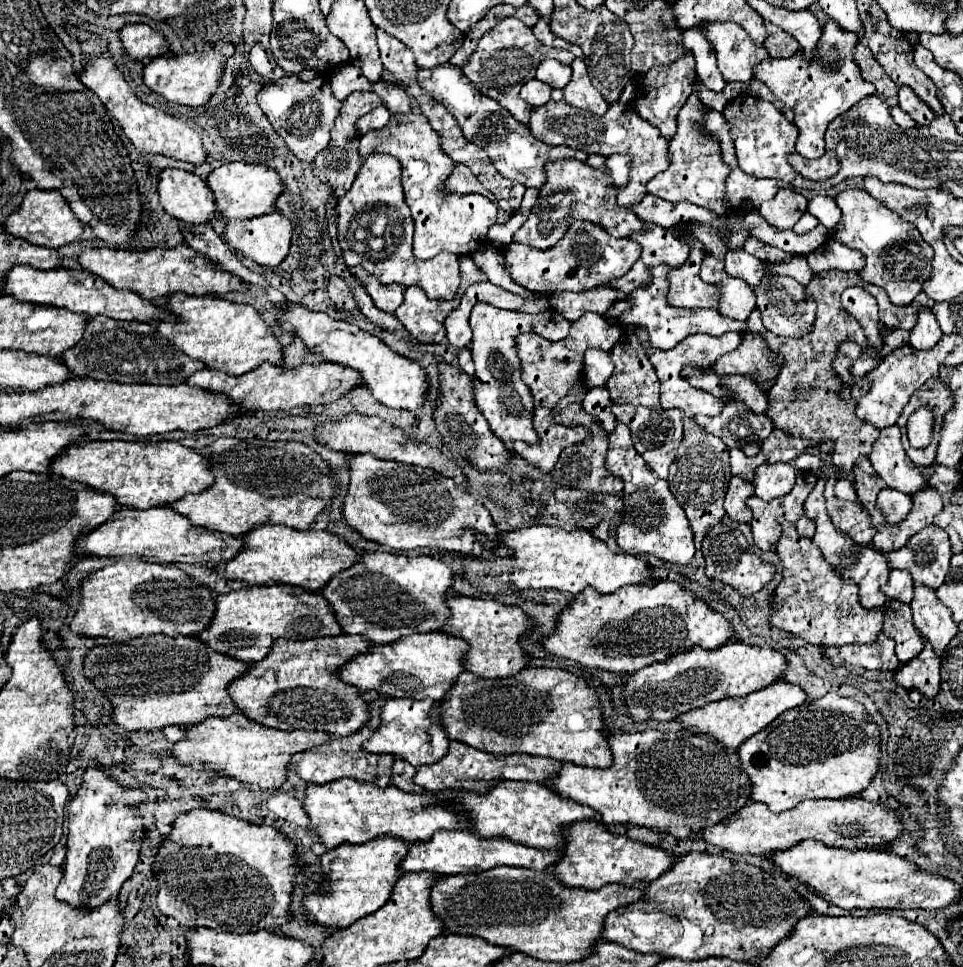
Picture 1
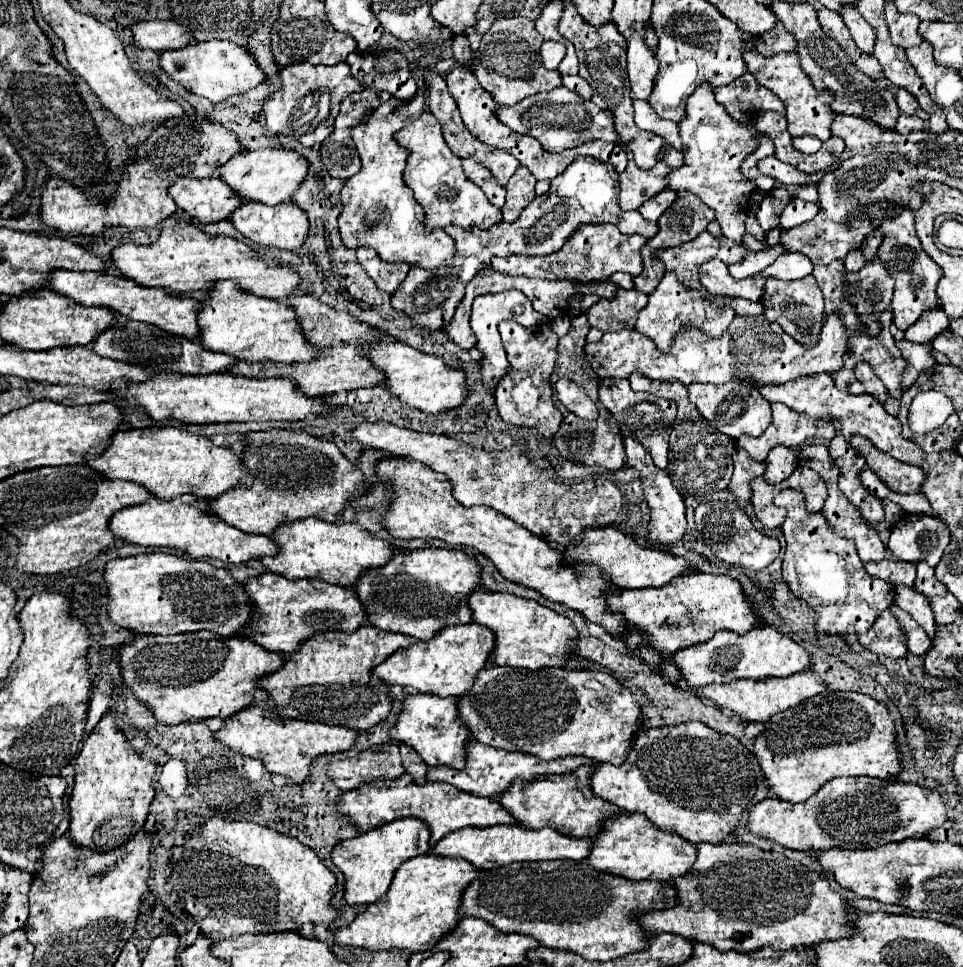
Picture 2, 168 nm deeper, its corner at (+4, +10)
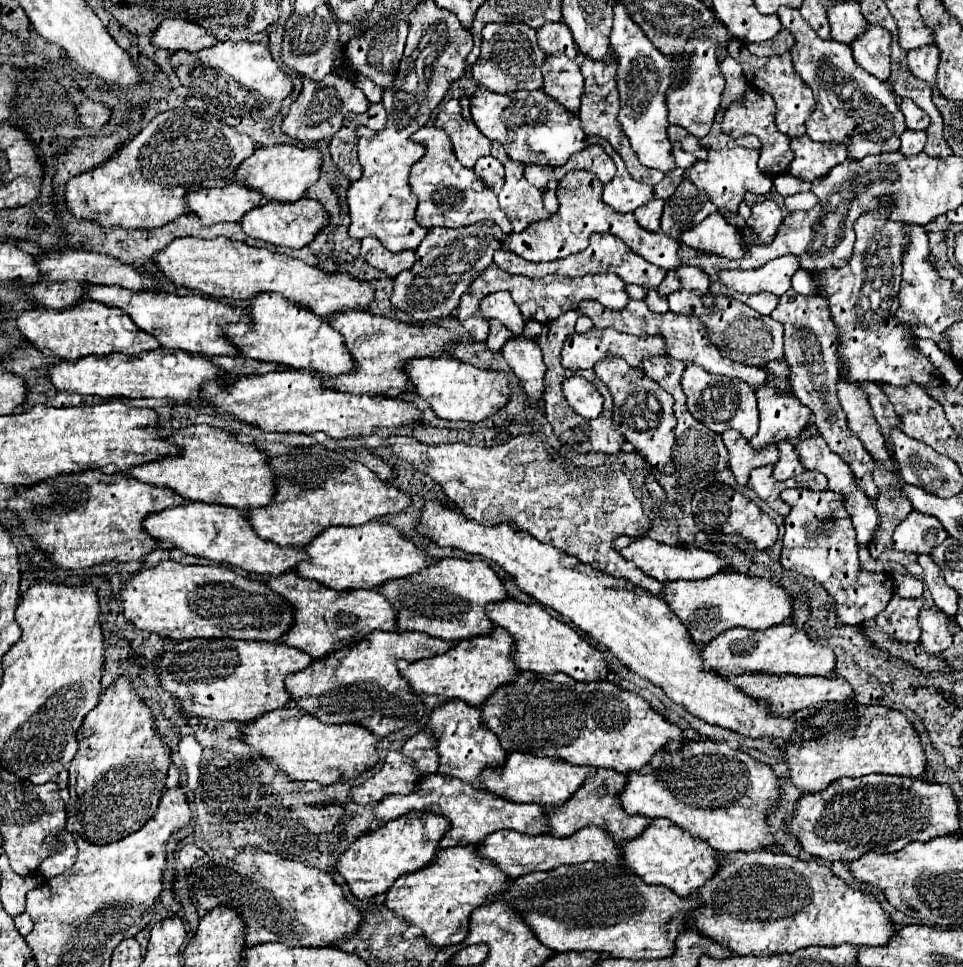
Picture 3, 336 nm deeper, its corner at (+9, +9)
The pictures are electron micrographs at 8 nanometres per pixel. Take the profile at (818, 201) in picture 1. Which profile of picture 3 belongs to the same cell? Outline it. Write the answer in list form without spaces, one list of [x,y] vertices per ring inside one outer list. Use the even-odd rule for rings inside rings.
[[[778,174],[778,176],[774,176],[774,188],[782,196],[794,196],[794,194],[810,192],[812,190],[810,182],[804,182],[800,178],[790,176],[790,174]]]

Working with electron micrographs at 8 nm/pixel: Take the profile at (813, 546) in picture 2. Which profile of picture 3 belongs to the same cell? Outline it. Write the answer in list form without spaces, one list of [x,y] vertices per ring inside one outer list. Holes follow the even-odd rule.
[[[790,488],[782,490],[780,498],[792,508],[786,516],[780,564],[814,580],[828,592],[828,596],[832,596],[836,624],[860,626],[874,620],[894,596],[892,578],[882,572],[864,572],[860,568],[858,546],[854,540],[856,532],[852,522],[848,522],[848,514],[844,514],[840,494],[832,494],[830,490],[812,492],[806,488]]]

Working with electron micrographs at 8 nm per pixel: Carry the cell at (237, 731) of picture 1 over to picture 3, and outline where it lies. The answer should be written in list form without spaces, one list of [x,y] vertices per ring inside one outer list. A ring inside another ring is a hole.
[[[294,704],[262,714],[250,724],[244,724],[242,740],[250,748],[260,750],[268,762],[278,764],[280,770],[284,770],[292,780],[314,780],[322,786],[334,784],[340,778],[354,778],[378,762],[378,738],[366,728],[358,724],[328,726]]]

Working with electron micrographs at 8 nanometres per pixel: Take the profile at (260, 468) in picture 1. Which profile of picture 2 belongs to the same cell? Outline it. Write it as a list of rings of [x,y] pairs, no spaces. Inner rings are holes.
[[[285,429],[249,433],[247,439],[249,447],[241,459],[255,475],[255,485],[251,489],[237,487],[211,499],[213,513],[245,533],[271,535],[279,525],[307,517],[335,523],[343,507],[369,489],[363,471],[357,469],[333,441],[313,437],[307,431]]]

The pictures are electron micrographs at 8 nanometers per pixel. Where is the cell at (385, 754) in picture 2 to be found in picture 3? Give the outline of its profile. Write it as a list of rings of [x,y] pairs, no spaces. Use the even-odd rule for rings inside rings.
[[[392,750],[386,754],[382,768],[372,778],[350,788],[350,798],[362,806],[376,804],[384,794],[408,794],[418,780],[420,774],[416,774],[412,760],[398,750]]]

